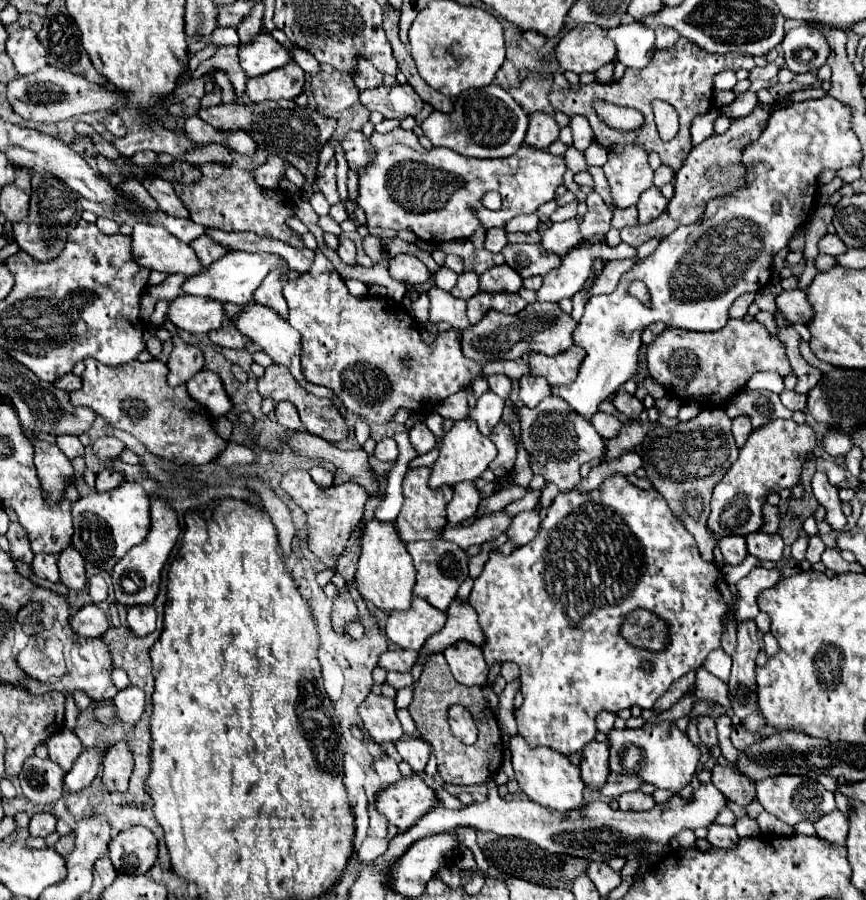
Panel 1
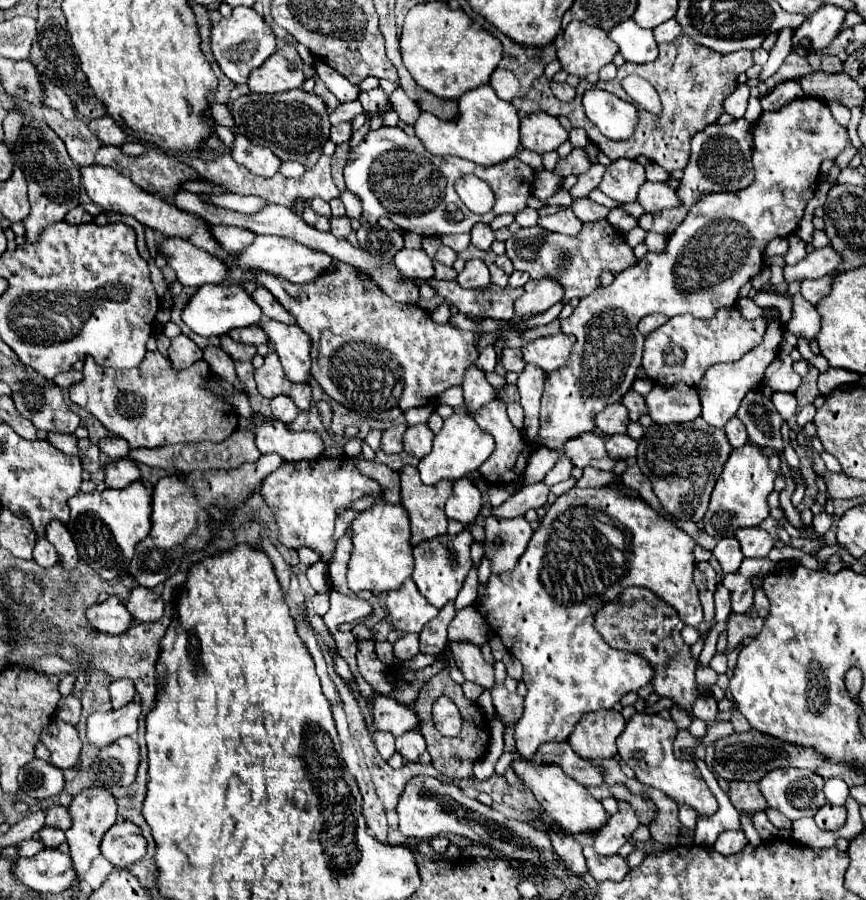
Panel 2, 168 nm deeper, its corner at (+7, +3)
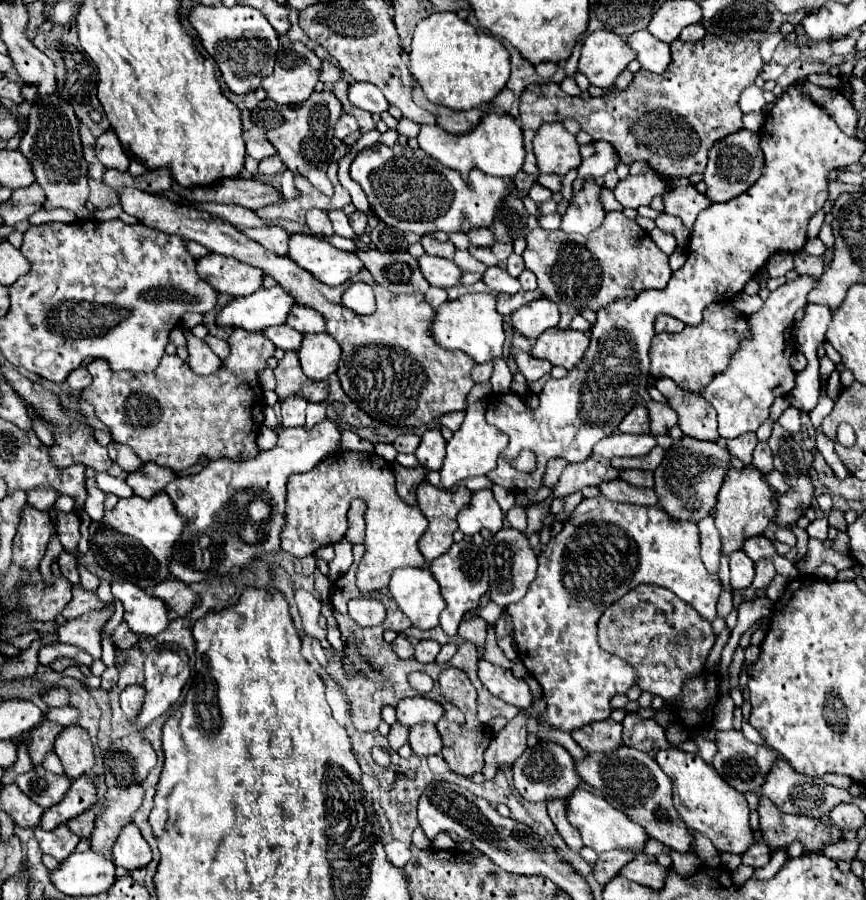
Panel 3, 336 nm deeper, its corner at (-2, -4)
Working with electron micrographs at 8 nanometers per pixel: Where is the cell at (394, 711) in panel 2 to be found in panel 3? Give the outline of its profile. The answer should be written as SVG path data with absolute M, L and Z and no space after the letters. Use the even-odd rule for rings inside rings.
M425 696L405 698L397 706L397 720L407 728L411 728L419 722L437 724L441 718L443 718L443 706L431 698L425 698Z

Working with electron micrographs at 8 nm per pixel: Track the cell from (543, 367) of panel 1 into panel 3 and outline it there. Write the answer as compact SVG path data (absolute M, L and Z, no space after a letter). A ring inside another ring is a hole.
M549 328L537 338L531 356L545 358L553 366L563 366L567 370L573 370L575 364L583 358L587 348L589 348L589 336L585 332Z

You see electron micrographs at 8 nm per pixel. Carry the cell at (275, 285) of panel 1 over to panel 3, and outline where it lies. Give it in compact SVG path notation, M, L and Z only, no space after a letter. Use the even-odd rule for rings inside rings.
M295 306L295 312L291 312L291 318L287 318L287 324L303 334L325 332L323 316L309 306Z

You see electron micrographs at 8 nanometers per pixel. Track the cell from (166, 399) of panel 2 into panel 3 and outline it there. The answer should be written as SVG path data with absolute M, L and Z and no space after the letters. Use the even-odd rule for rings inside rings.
M235 328L227 340L229 358L223 362L219 372L211 376L197 376L187 362L179 356L163 356L159 368L149 374L135 372L113 372L107 360L93 360L87 368L93 376L91 386L81 392L81 398L95 406L97 418L109 428L111 436L119 444L127 444L143 462L155 462L159 466L183 472L203 458L217 460L219 456L253 458L259 454L257 434L263 426L263 390L259 386L259 372L267 368L267 358L273 356L275 344L263 332L247 332Z

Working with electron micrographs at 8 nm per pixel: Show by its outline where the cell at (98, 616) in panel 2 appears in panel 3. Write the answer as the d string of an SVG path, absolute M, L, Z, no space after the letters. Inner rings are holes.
M121 580L113 582L113 596L125 606L125 622L133 632L141 636L157 636L169 624L169 608L167 604L147 594L143 588Z

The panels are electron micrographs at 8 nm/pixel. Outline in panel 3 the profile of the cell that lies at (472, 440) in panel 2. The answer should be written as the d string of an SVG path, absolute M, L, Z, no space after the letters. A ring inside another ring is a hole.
M479 400L475 404L469 404L467 414L465 414L465 422L453 434L453 438L447 442L447 456L445 456L443 468L439 470L441 486L443 488L453 488L457 482L461 482L465 478L485 476L487 472L491 472L497 466L497 460L503 452L503 446L507 446L507 436L499 428L485 422L483 402Z

